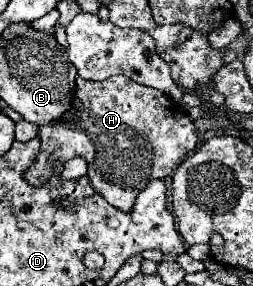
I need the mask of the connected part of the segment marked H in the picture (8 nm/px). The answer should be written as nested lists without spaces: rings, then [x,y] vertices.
[[[124,75],[110,77],[102,83],[96,81],[86,81],[82,77],[76,77],[76,93],[72,99],[72,109],[64,113],[64,121],[56,121],[56,125],[42,125],[38,129],[38,139],[40,139],[40,153],[32,169],[24,173],[24,179],[32,187],[44,187],[48,185],[52,177],[52,165],[50,161],[60,161],[66,163],[74,157],[84,157],[88,163],[88,179],[90,185],[106,197],[106,201],[122,211],[132,209],[140,189],[148,187],[148,181],[152,179],[166,179],[182,161],[188,153],[196,149],[198,137],[194,131],[194,125],[186,111],[176,105],[172,99],[168,99],[164,93],[140,85]]]

